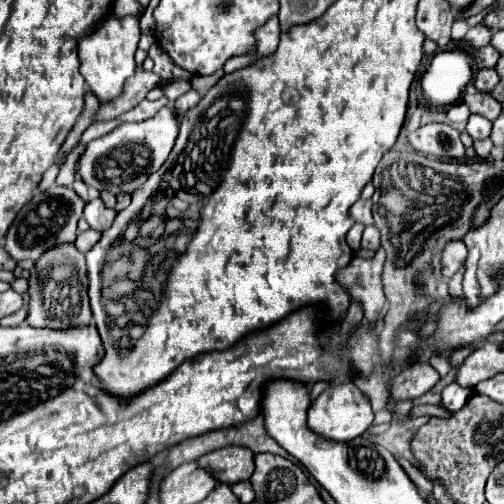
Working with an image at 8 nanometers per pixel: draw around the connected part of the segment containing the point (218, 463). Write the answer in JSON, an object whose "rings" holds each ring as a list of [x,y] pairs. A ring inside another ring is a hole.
{"rings":[[[227,446],[209,452],[201,456],[197,464],[205,468],[217,480],[217,484],[229,484],[229,486],[249,480],[255,470],[253,452],[241,446]]]}

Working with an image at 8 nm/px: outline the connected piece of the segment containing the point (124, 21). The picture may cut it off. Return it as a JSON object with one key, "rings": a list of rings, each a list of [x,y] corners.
{"rings":[[[107,14],[105,20],[87,36],[79,38],[79,60],[81,60],[81,72],[87,84],[87,90],[97,94],[101,102],[107,102],[123,92],[125,80],[135,72],[137,64],[133,60],[133,54],[137,50],[141,36],[139,18],[137,16],[123,16],[117,18],[115,14]]]}

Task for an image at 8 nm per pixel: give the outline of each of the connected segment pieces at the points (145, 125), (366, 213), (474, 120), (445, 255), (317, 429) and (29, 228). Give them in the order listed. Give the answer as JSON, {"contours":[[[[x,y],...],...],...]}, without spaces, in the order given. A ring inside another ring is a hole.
{"contours":[[[[163,106],[153,118],[143,120],[143,122],[127,122],[115,128],[113,132],[93,140],[87,144],[87,150],[83,152],[79,160],[79,170],[77,176],[89,184],[95,190],[107,190],[111,194],[133,194],[139,186],[147,182],[147,178],[157,172],[177,138],[177,128],[179,128],[179,118],[171,106]],[[127,144],[143,144],[141,146],[127,146]]],[[[357,200],[353,206],[351,206],[351,218],[355,222],[361,222],[363,226],[369,226],[373,224],[373,216],[371,216],[371,202],[369,200]]],[[[471,116],[469,118],[469,124],[467,124],[467,132],[471,134],[473,140],[485,140],[489,138],[491,134],[491,122],[487,118],[481,118],[481,116]]],[[[451,240],[451,244],[447,244],[447,248],[443,248],[441,252],[443,276],[451,278],[457,272],[457,268],[465,262],[465,258],[467,258],[467,248],[463,240]]],[[[353,382],[329,386],[317,400],[311,402],[307,410],[307,426],[311,428],[311,432],[337,442],[349,442],[361,436],[371,426],[371,422],[373,422],[371,404]]],[[[53,184],[51,188],[33,196],[33,200],[17,214],[15,222],[11,224],[5,236],[5,252],[15,260],[21,262],[25,258],[39,260],[43,252],[55,248],[59,244],[73,244],[77,238],[77,222],[83,216],[85,200],[71,186]]]]}

